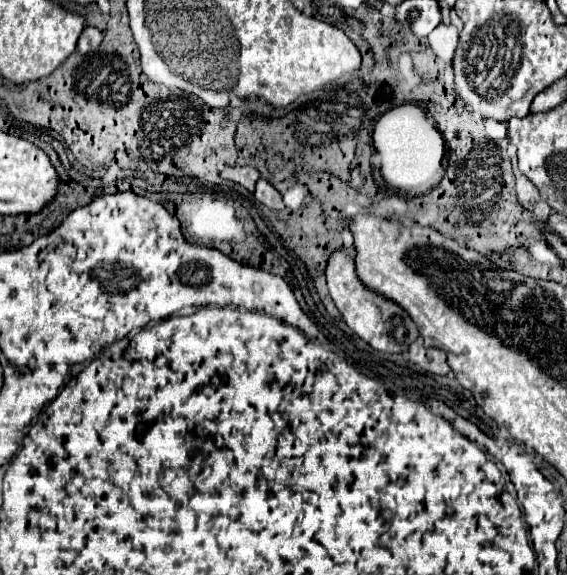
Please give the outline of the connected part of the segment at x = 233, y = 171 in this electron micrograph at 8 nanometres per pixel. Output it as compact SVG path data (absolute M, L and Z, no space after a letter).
M225 166L225 170L221 172L221 178L237 182L237 184L245 186L249 192L255 192L259 172L255 168L251 168L251 166Z

